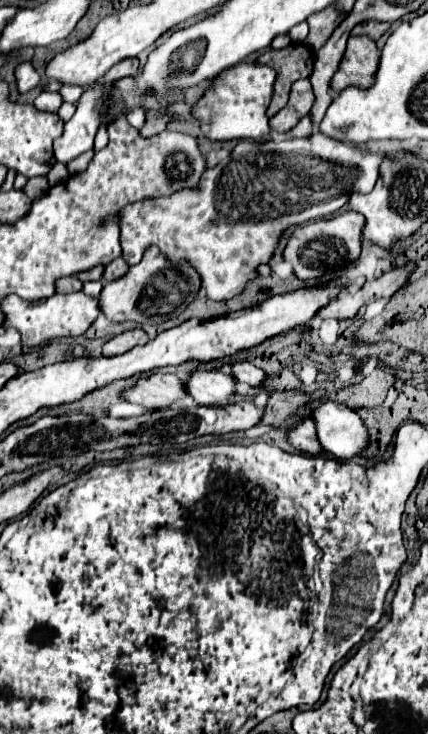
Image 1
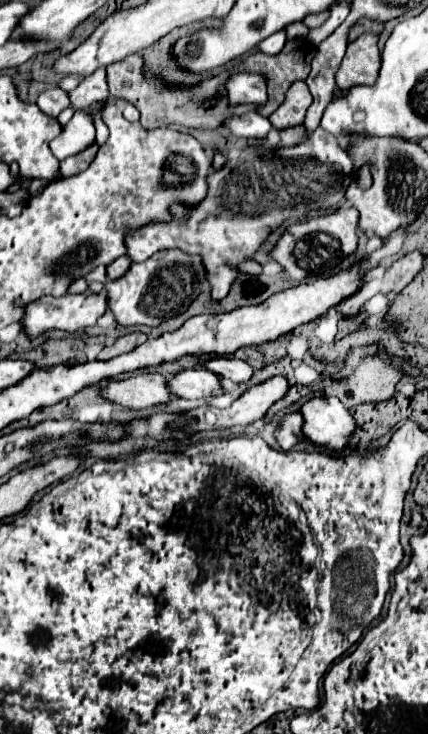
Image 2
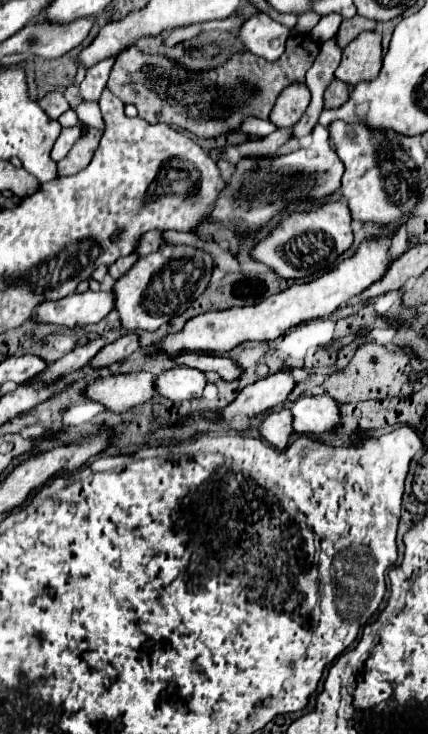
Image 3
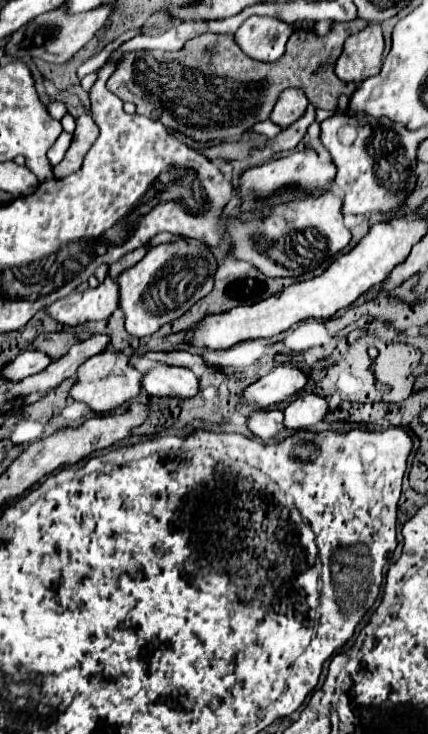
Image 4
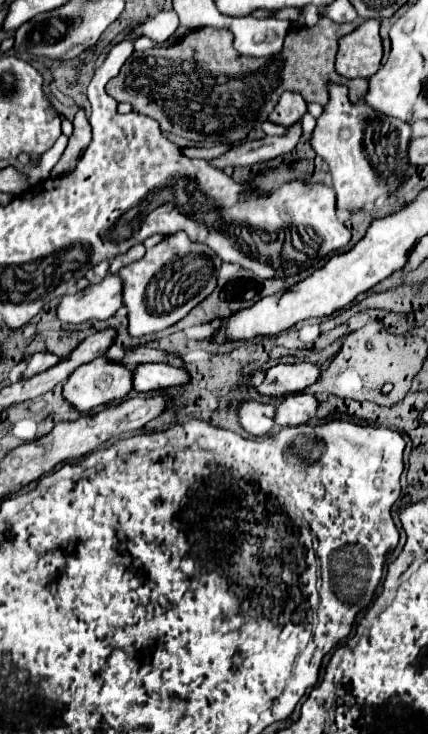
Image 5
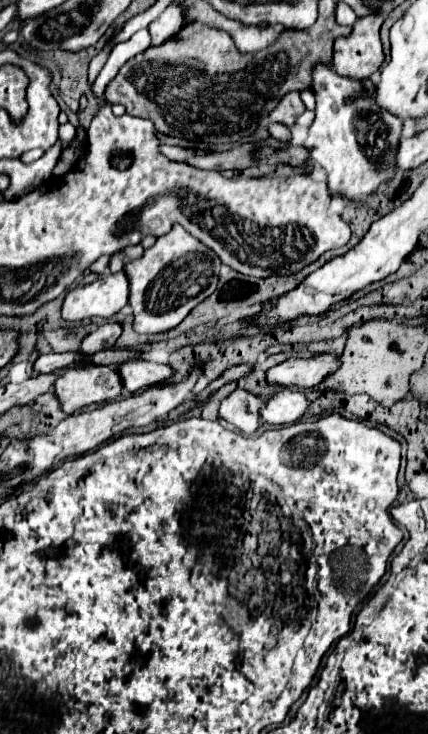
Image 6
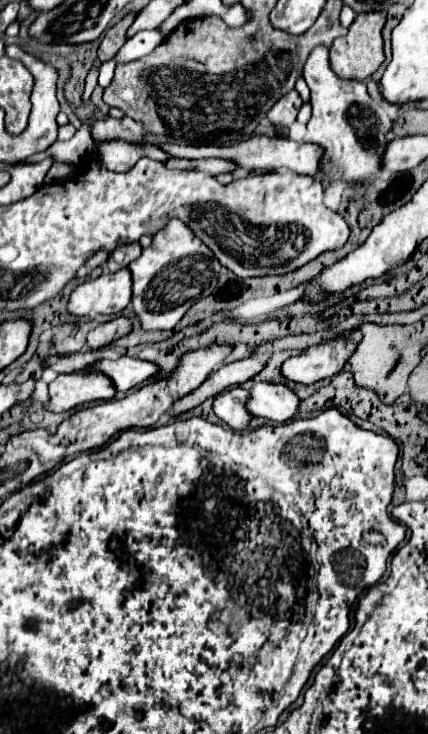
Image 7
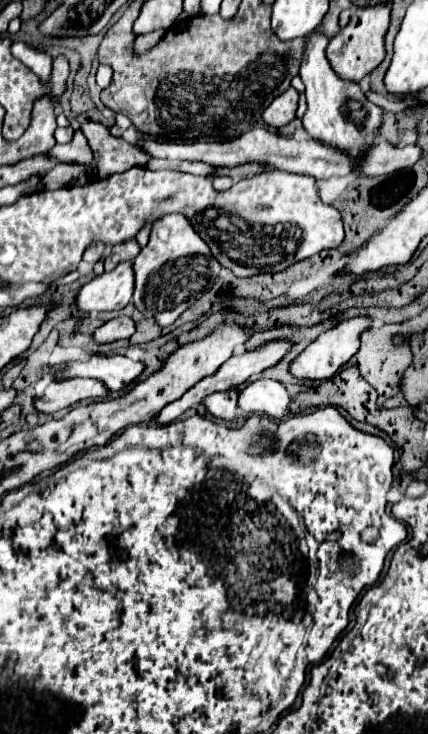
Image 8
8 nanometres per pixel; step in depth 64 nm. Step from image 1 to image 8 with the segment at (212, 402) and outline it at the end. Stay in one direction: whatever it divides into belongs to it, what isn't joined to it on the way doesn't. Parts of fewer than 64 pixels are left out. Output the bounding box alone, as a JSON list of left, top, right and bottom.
[64,356,144,390]

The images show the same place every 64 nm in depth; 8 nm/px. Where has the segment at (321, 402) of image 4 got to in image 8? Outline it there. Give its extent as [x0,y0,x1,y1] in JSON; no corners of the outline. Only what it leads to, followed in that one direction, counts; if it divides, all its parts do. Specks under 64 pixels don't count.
[238,380,290,420]

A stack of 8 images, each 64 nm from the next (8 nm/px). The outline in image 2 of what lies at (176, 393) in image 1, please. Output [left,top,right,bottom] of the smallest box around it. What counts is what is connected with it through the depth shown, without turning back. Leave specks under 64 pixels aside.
[102,374,172,410]

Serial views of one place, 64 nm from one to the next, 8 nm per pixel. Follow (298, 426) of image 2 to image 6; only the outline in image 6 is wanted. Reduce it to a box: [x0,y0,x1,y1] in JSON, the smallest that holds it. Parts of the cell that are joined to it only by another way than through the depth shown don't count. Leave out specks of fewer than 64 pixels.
[220,390,264,434]

